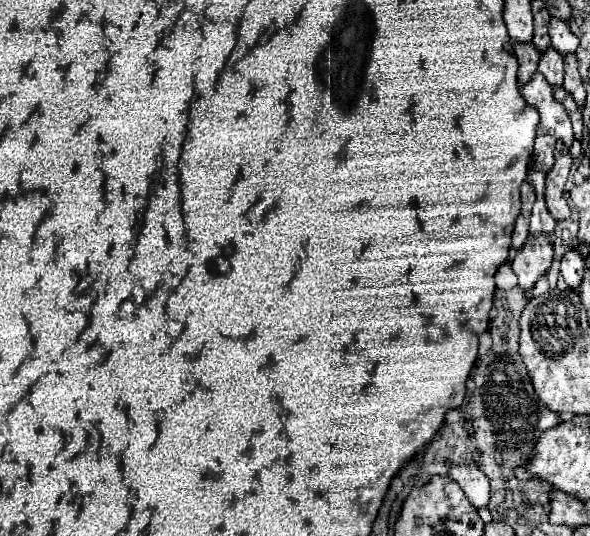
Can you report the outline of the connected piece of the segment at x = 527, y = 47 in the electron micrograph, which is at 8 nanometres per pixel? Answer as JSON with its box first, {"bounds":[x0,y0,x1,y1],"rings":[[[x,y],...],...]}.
{"bounds":[514,43,540,85],"rings":[[[514,43],[514,53],[518,57],[518,81],[524,85],[530,81],[530,75],[534,75],[534,71],[538,69],[538,59],[540,53],[536,51],[536,47],[532,43]]]}

